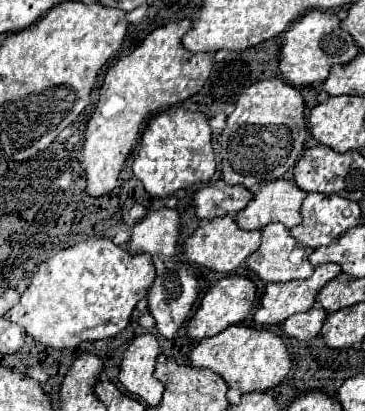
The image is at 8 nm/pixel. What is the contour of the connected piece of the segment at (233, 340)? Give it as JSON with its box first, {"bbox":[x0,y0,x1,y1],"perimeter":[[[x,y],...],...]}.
{"bbox":[189,325,291,393],"perimeter":[[[229,325],[225,331],[199,341],[189,359],[193,367],[207,367],[219,373],[229,387],[239,389],[241,393],[267,391],[271,387],[277,387],[291,371],[291,357],[283,339],[267,327]]]}

